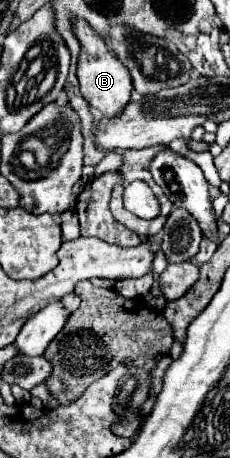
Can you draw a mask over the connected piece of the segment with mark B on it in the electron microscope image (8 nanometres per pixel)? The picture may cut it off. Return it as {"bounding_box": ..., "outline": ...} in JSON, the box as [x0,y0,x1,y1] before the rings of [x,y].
{"bounding_box":[75,19,133,117],"outline":[[[79,19],[79,23],[75,23],[75,37],[81,43],[77,77],[79,77],[79,87],[81,87],[83,97],[87,99],[87,103],[91,107],[101,111],[103,117],[119,115],[125,109],[125,105],[129,103],[129,97],[133,91],[133,83],[131,83],[131,75],[129,75],[127,67],[123,67],[123,63],[119,63],[119,59],[111,53],[107,43],[103,39],[99,39],[99,35],[95,35],[95,31],[91,31],[91,27],[87,27],[87,23],[83,23],[83,19]]]}

